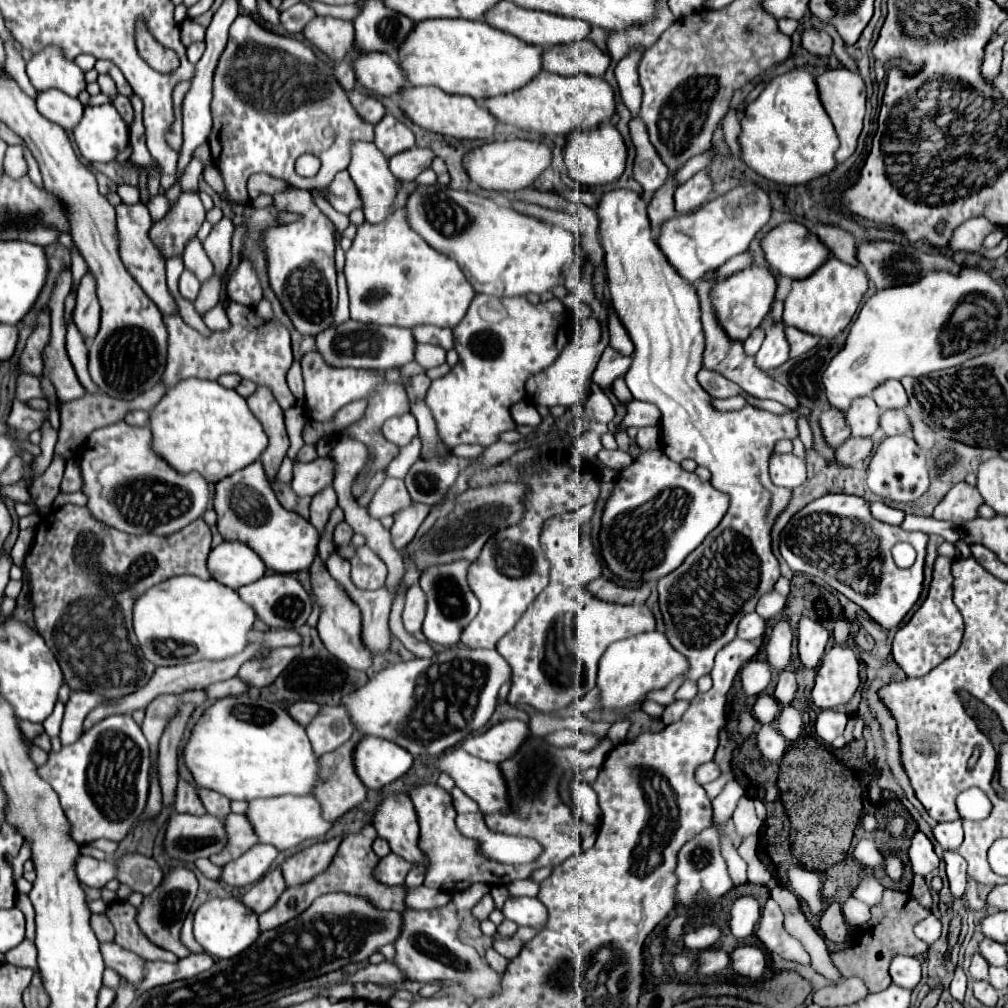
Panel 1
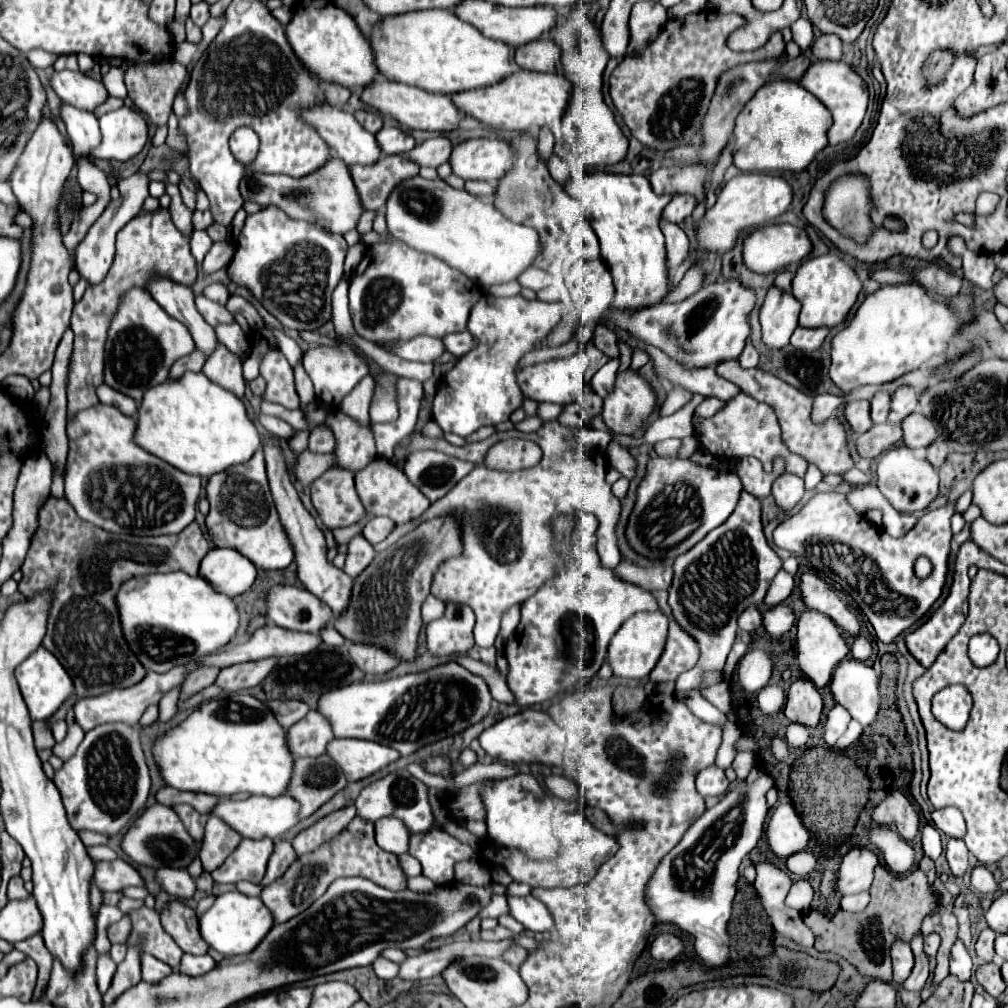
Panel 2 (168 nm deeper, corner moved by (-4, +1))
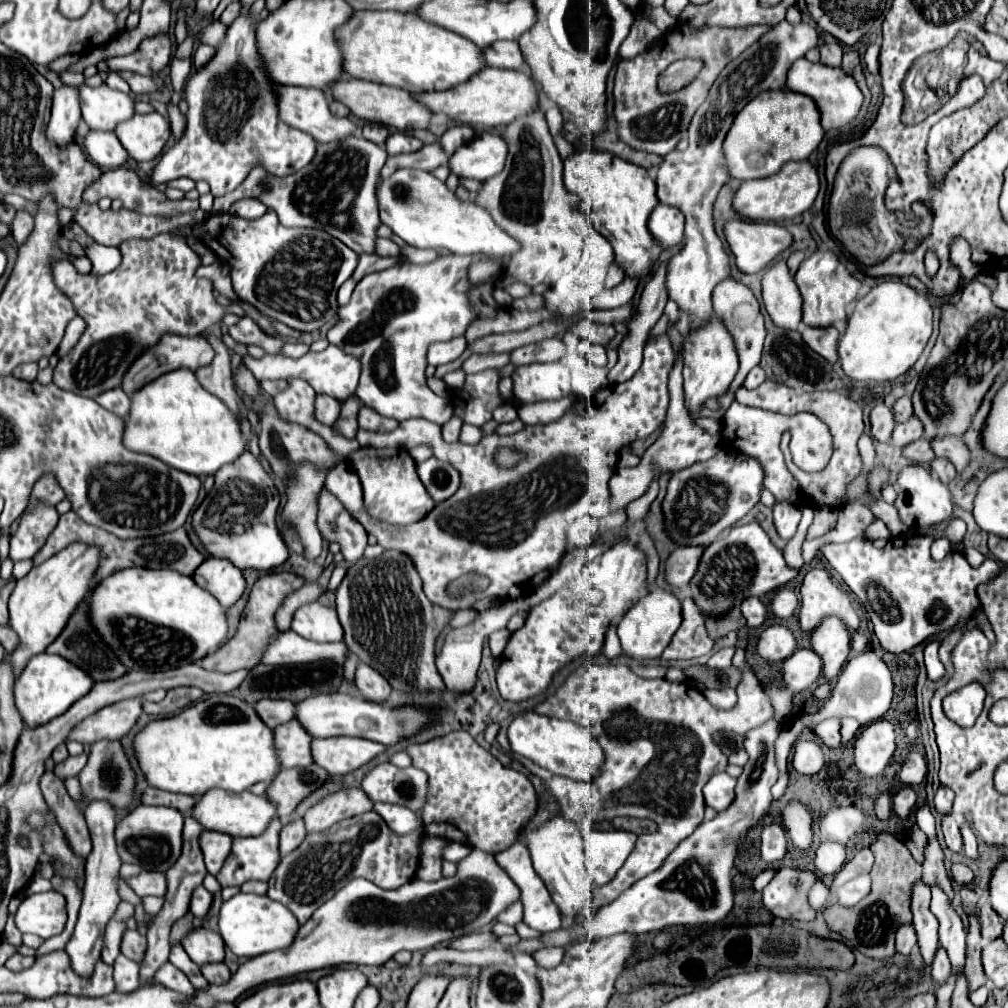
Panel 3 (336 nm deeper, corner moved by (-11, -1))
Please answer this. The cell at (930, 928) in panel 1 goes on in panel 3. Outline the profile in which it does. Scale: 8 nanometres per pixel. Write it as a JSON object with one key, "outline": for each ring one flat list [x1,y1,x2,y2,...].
{"outline":[[941,946,937,948,937,954,935,954,935,960,933,960,931,968,933,968,933,972,931,972,933,980,943,984,945,978,949,976,949,958,947,958,947,952]]}

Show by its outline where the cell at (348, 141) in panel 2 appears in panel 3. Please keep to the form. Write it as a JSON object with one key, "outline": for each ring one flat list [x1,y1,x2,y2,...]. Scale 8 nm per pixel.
{"outline":[[283,86,281,88,281,106,279,106,281,120,297,130,309,132,317,142,333,142,333,140,347,140,359,134,359,128,347,116,331,114,327,106,327,98,321,90,301,90,297,86]]}

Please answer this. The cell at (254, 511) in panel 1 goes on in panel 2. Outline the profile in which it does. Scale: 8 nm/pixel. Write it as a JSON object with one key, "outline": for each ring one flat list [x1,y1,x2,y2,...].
{"outline":[[262,450,254,452,246,464,236,464,226,472,210,476,206,496,210,502,210,512,206,514,206,530,216,546,236,550,256,568,264,570,284,570,294,560,292,546,278,520,278,512,268,488]]}

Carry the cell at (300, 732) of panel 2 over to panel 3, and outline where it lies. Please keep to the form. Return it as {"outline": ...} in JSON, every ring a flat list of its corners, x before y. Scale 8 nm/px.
{"outline":[[291,720,275,728,275,746,277,754,281,754,283,768,311,766,311,742,313,736,301,726,299,720]]}

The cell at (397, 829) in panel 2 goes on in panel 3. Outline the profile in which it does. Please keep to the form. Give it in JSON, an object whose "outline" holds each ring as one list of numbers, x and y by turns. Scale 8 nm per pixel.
{"outline":[[377,802,375,812,387,822,387,826,391,828,393,834,397,836,405,836,415,832,421,826,421,820,417,818,417,814,413,814,411,810,405,810,403,806,393,806,393,804,381,804]]}

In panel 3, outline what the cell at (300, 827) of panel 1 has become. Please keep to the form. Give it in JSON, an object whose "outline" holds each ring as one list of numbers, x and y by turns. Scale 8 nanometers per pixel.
{"outline":[[213,790,203,794,193,808,193,816,207,828,225,832,229,836,259,836,265,832,271,820,277,818,277,806,267,796,255,796,249,790,245,794,233,794,225,790]]}

